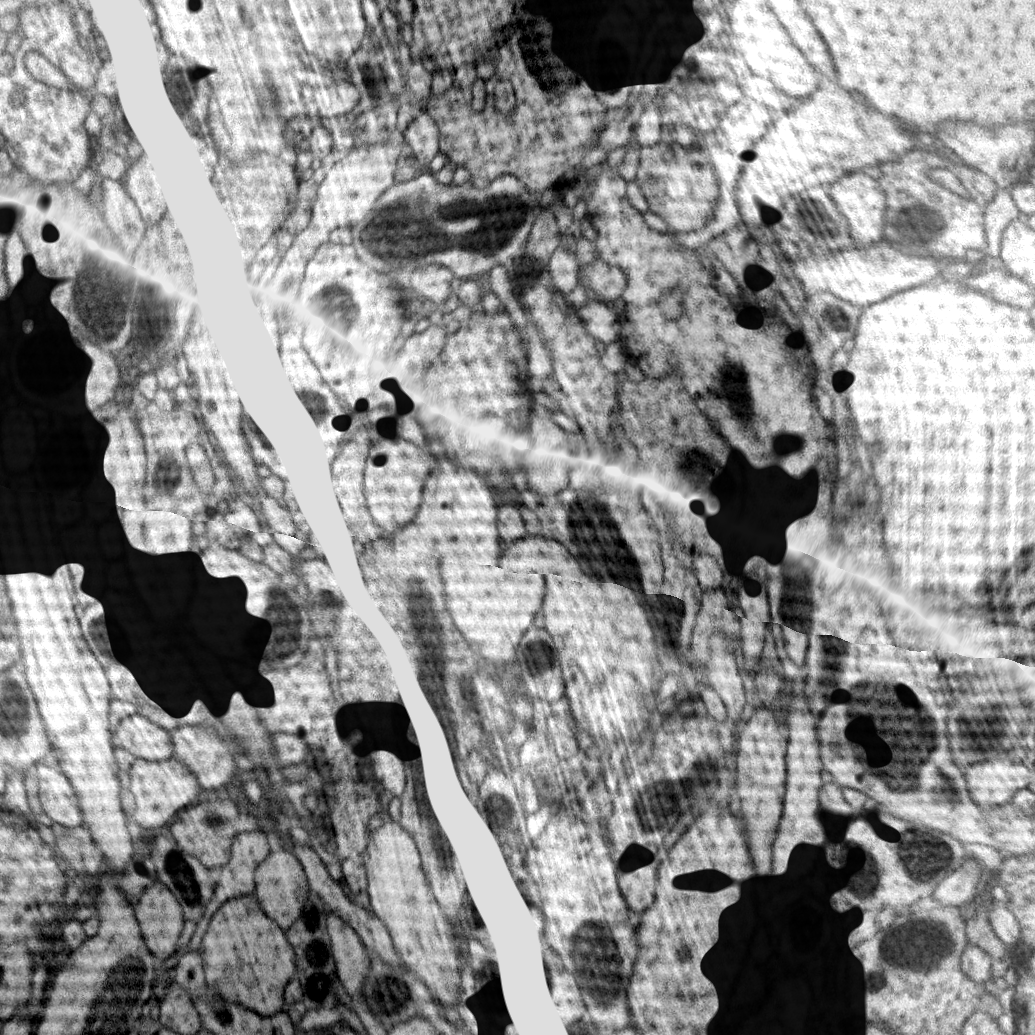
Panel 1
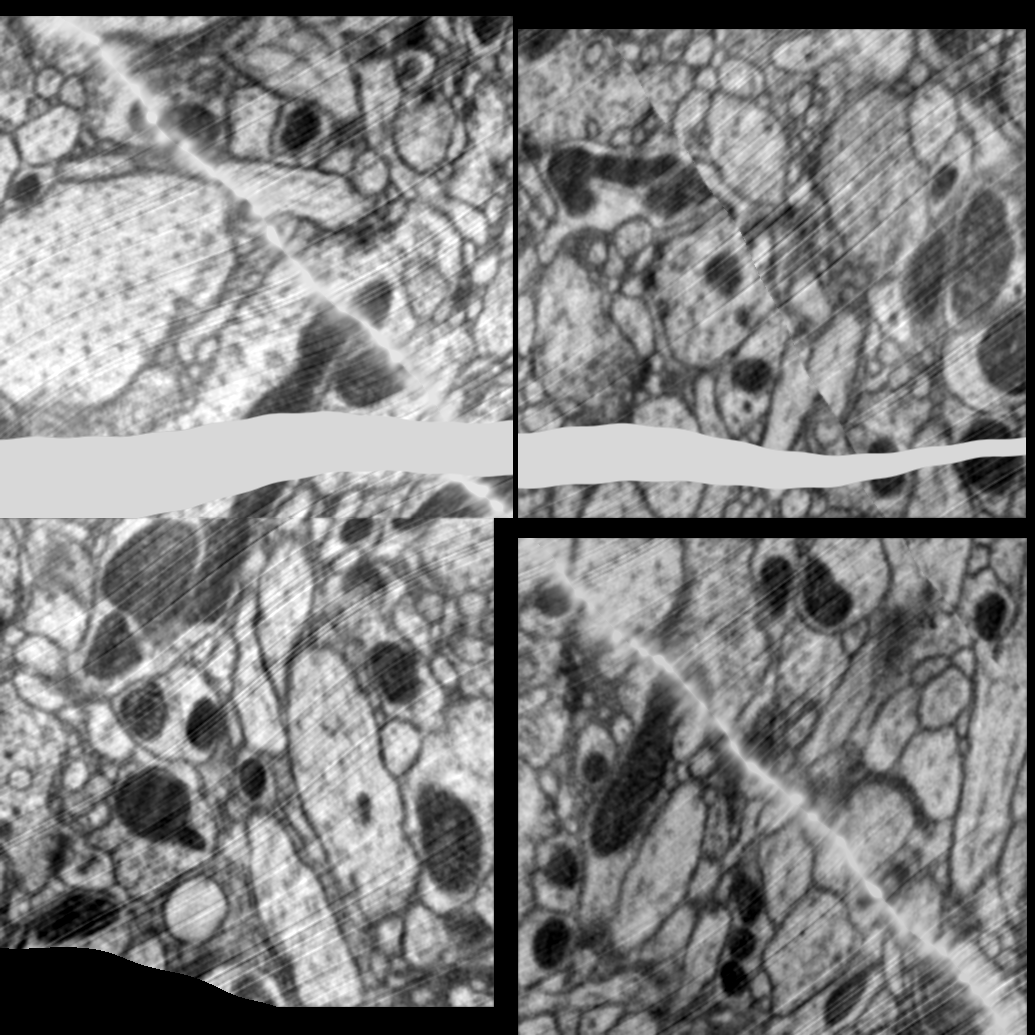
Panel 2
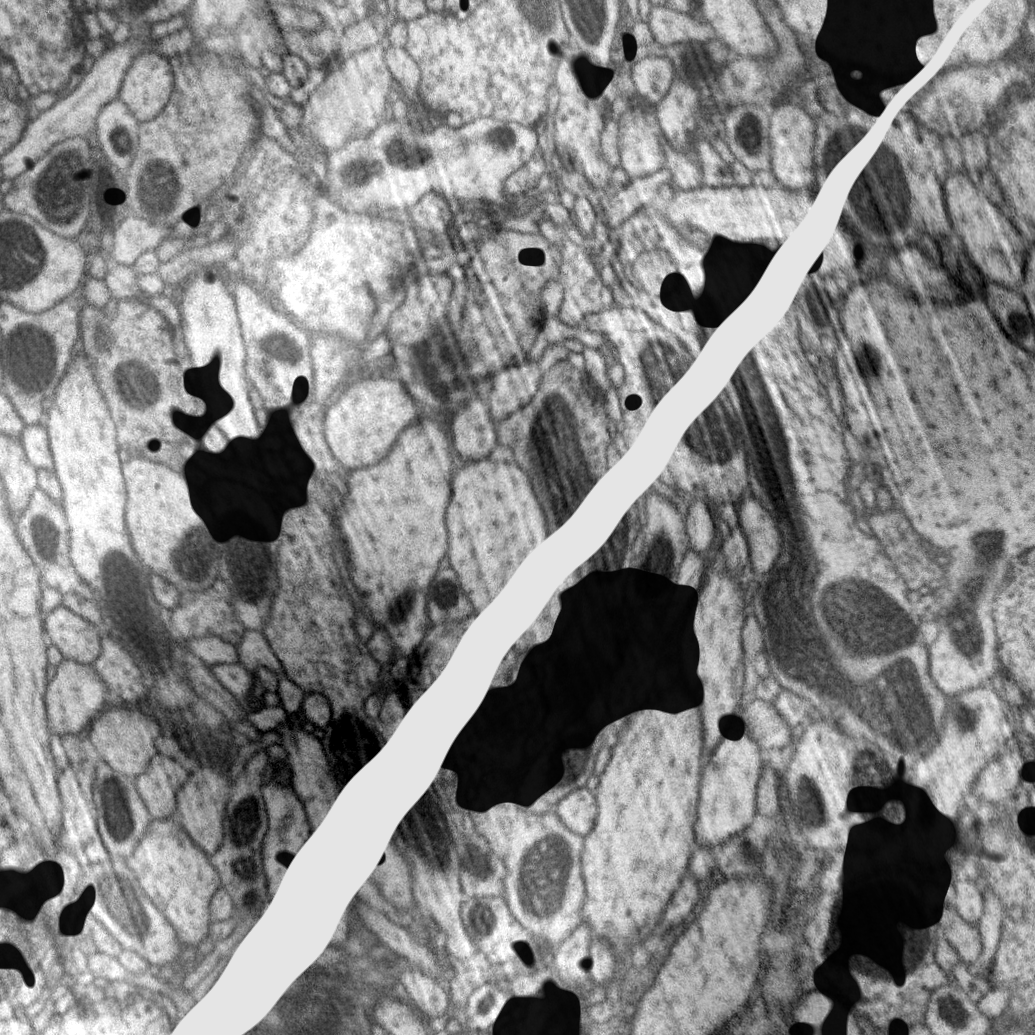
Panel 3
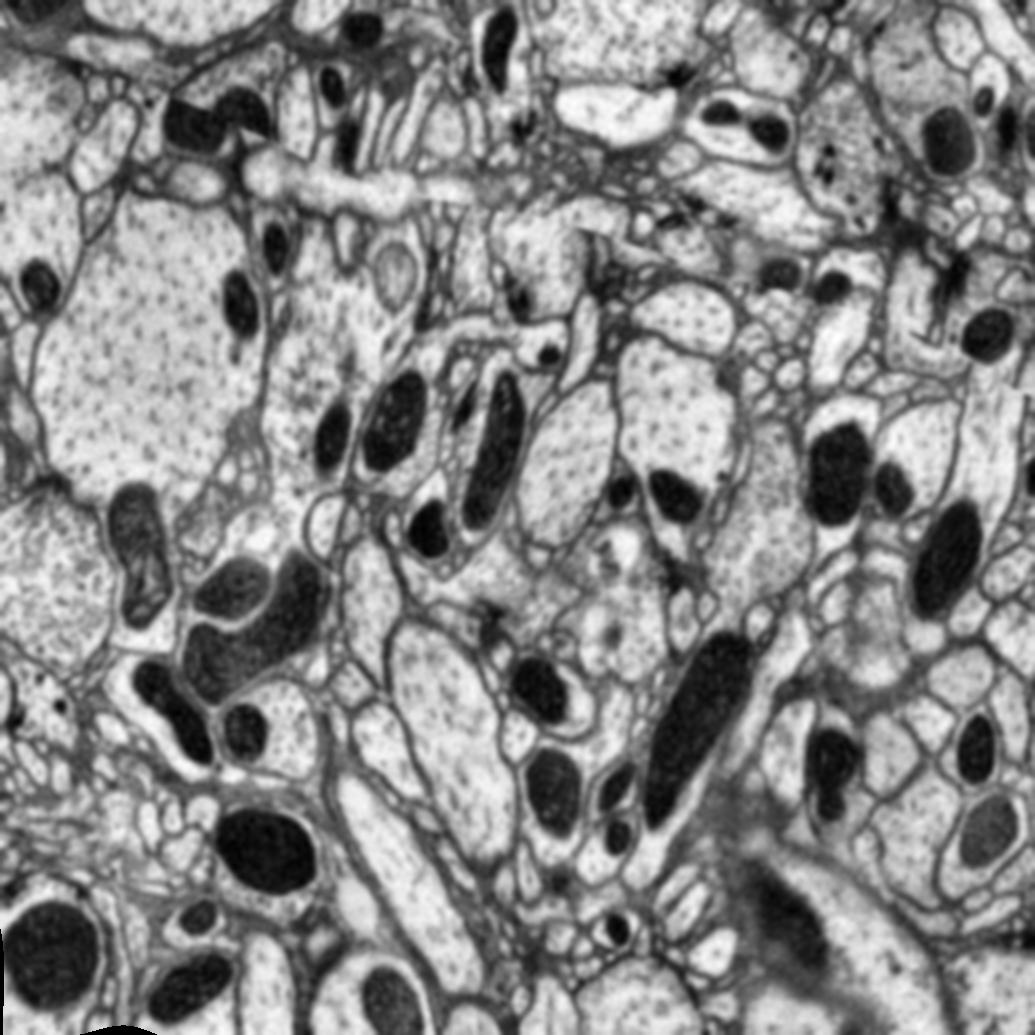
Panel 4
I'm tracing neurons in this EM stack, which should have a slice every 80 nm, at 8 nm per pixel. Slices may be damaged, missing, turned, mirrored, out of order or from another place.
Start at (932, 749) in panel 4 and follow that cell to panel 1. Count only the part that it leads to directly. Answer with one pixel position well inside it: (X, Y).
(250, 850)

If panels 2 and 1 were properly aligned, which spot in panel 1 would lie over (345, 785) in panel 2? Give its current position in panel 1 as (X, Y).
(700, 925)

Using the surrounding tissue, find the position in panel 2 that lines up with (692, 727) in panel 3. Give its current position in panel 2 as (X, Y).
(290, 657)

